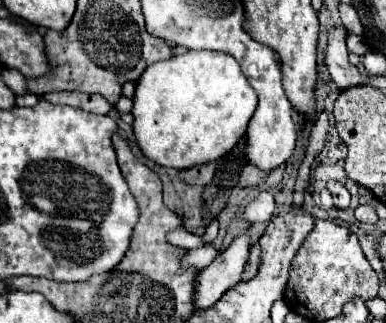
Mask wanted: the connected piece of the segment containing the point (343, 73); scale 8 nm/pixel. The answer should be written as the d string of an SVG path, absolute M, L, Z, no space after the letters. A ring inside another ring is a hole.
M331 28L329 30L329 46L327 46L327 66L331 80L341 86L355 86L361 82L361 74L357 66L353 66L347 58L347 46L345 46L347 32L343 28Z

